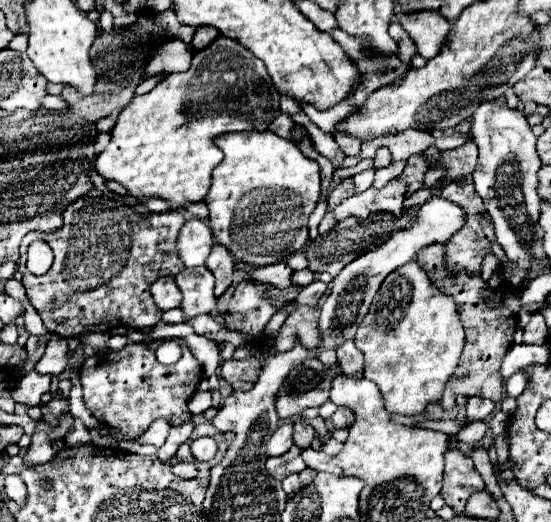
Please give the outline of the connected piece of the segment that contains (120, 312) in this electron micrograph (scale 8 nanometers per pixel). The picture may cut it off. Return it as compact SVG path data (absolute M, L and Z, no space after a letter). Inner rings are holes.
M79 198L75 200L75 204L71 202L65 208L61 230L53 234L29 232L21 242L21 258L17 266L19 266L19 272L23 274L21 282L27 290L27 298L43 318L45 328L57 336L71 338L81 334L81 326L83 330L107 330L109 320L117 320L121 324L127 324L129 320L133 320L133 328L137 330L155 326L161 320L161 310L155 306L149 286L157 280L159 272L165 272L167 276L175 276L185 268L175 252L175 240L183 222L185 222L185 216L179 210L141 216L135 212L133 206L125 206L125 204L103 208L103 210L91 210L89 214L89 198ZM37 238L43 238L53 248L53 254L55 254L53 266L43 276L27 274L27 268L25 268L27 246Z

